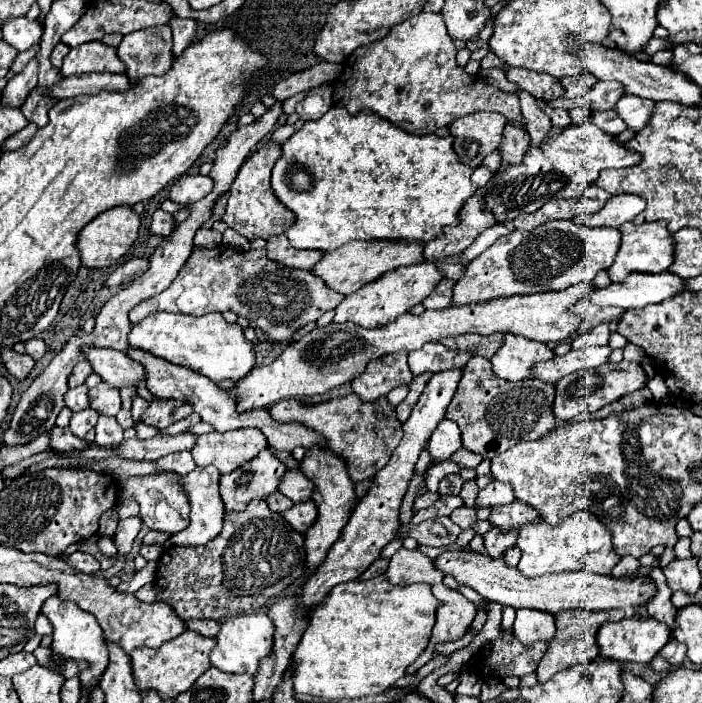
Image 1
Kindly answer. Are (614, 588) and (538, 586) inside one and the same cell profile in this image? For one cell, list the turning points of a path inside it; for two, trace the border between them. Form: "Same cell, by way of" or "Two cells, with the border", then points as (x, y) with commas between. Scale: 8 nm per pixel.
Same cell, by way of (594, 589)

